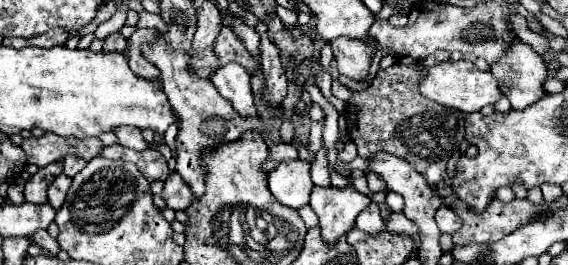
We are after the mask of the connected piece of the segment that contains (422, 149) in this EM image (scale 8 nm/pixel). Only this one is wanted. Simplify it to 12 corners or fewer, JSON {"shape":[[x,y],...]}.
{"shape":[[380,69],[346,105],[358,155],[442,183],[464,113],[420,95],[426,69]]}

